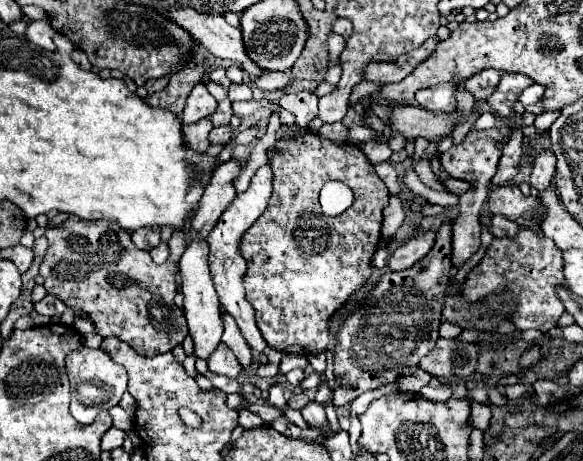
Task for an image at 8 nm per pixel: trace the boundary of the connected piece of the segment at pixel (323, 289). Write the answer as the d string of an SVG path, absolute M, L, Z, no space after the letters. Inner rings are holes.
M308 131L298 133L290 141L276 141L274 149L276 153L270 159L272 197L262 217L242 235L240 241L240 255L248 263L244 289L246 299L256 311L256 323L266 343L278 351L306 357L328 349L328 319L370 277L372 255L380 243L382 209L388 205L390 193L362 149L348 141L338 143ZM330 179L346 183L354 191L354 203L338 217L324 215L318 203L318 193Z

